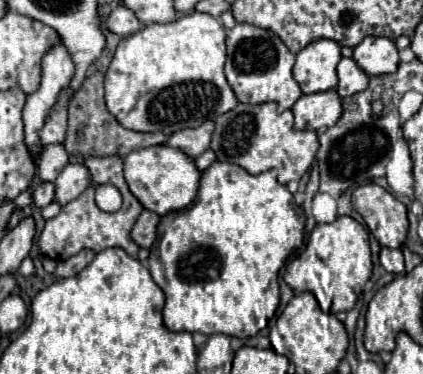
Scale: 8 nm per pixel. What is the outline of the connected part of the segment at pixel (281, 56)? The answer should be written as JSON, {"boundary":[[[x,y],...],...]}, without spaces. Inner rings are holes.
{"boundary":[[[236,23],[236,27],[230,29],[226,35],[226,49],[226,79],[240,103],[258,105],[266,101],[276,101],[280,105],[280,111],[284,111],[292,109],[292,105],[302,97],[302,89],[292,77],[296,55],[290,53],[290,49],[276,33],[250,23]]]}

